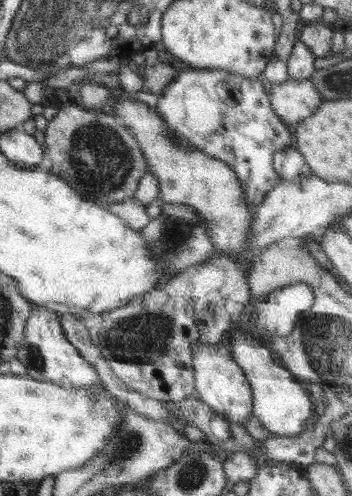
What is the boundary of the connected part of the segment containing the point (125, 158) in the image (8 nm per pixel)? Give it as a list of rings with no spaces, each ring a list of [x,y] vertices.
[[[79,105],[67,106],[59,110],[56,116],[49,121],[44,130],[47,146],[47,168],[58,178],[66,180],[82,196],[99,206],[109,207],[124,199],[134,197],[141,178],[147,173],[147,163],[142,150],[125,126],[115,116],[97,110],[89,110]]]

